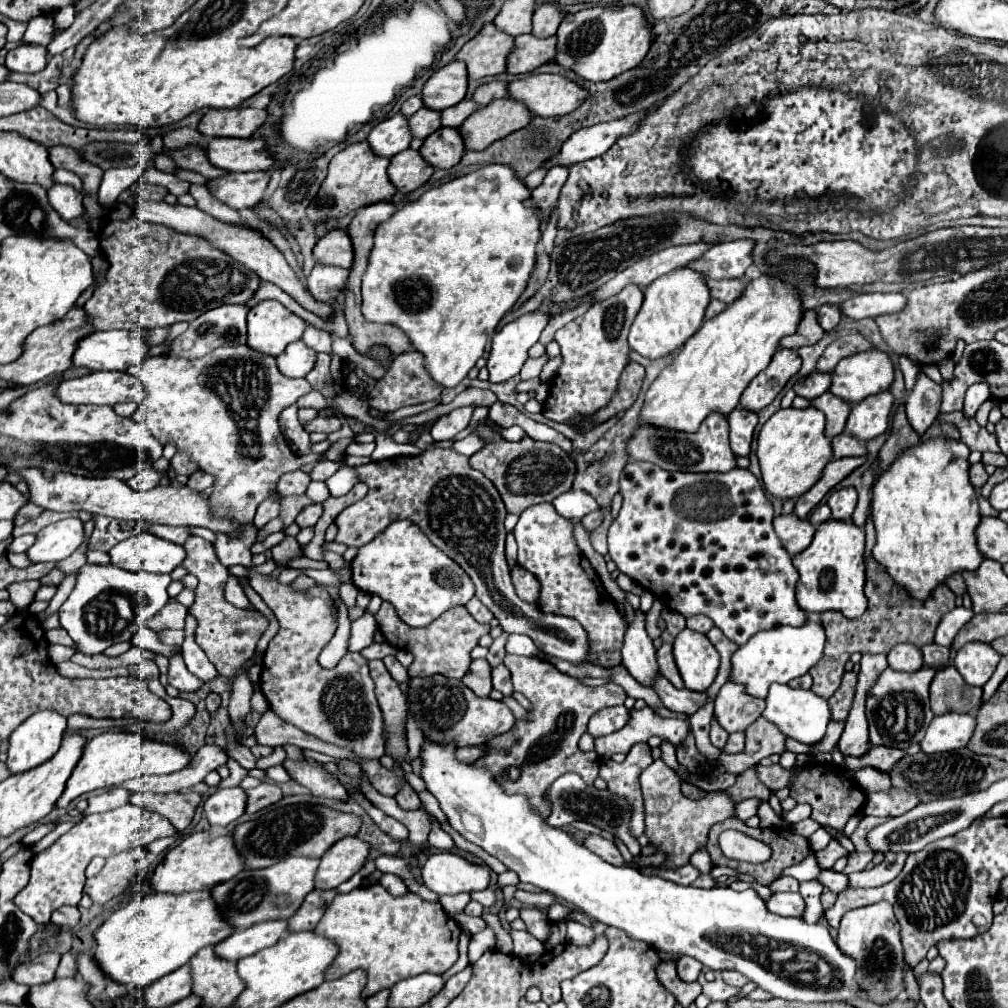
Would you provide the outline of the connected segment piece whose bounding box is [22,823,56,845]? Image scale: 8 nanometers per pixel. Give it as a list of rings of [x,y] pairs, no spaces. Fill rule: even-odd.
[[[46,823],[46,825],[38,825],[38,827],[34,827],[34,829],[30,829],[26,835],[24,835],[24,839],[22,839],[22,843],[26,843],[26,845],[32,845],[32,843],[38,843],[46,833],[50,833],[52,829],[56,827],[56,823]]]

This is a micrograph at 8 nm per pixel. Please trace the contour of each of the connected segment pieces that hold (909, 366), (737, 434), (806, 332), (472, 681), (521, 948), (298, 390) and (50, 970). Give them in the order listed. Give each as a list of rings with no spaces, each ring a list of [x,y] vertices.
[[[900,357],[900,369],[902,369],[902,373],[904,373],[906,391],[910,391],[910,389],[914,387],[914,383],[916,383],[916,375],[918,375],[920,367],[918,367],[916,363],[912,363],[910,359],[906,359],[906,357]]]
[[[738,407],[734,413],[728,415],[728,423],[730,423],[730,445],[734,455],[748,457],[758,415],[750,411],[742,411],[742,407]]]
[[[804,311],[796,333],[780,339],[780,349],[794,349],[796,351],[804,345],[814,345],[822,339],[822,335],[824,335],[824,331],[822,331],[822,327],[818,327],[816,311]]]
[[[474,659],[470,665],[470,671],[464,675],[462,683],[472,689],[478,697],[488,697],[492,691],[492,679],[490,679],[492,667],[486,659]]]
[[[511,930],[512,939],[516,946],[513,946],[513,953],[519,957],[526,957],[531,954],[542,954],[544,944],[527,931]]]
[[[248,345],[218,347],[208,355],[196,359],[186,359],[178,355],[156,355],[148,357],[138,373],[138,379],[142,379],[148,391],[148,401],[152,405],[160,405],[160,411],[148,411],[144,417],[150,433],[160,443],[174,441],[180,451],[188,451],[194,457],[202,471],[216,477],[210,503],[218,515],[230,515],[234,519],[240,519],[242,523],[252,523],[256,507],[264,499],[274,495],[280,475],[296,471],[304,463],[323,459],[322,455],[315,453],[296,455],[278,427],[280,411],[296,403],[298,397],[310,393],[312,387],[306,379],[284,377],[278,371],[276,359],[272,355],[254,351]]]
[[[50,951],[50,953],[42,953],[40,957],[28,959],[28,963],[18,967],[18,971],[14,973],[14,981],[32,987],[56,979],[56,967],[60,963],[60,957],[62,957],[60,953]]]

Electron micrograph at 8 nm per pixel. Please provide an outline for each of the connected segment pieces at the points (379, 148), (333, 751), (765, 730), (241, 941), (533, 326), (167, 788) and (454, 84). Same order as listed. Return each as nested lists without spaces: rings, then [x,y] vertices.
[[[396,113],[394,117],[378,123],[368,135],[370,147],[382,157],[394,157],[396,153],[408,149],[410,141],[412,131],[408,125],[408,117],[404,117],[402,113]]]
[[[268,709],[262,719],[258,721],[258,725],[254,727],[254,737],[256,737],[256,743],[260,745],[270,745],[270,747],[276,747],[276,745],[284,745],[284,743],[292,743],[300,749],[310,749],[310,751],[318,751],[318,753],[324,753],[324,755],[330,755],[334,759],[348,759],[352,757],[352,753],[344,747],[336,747],[336,745],[330,745],[330,743],[322,743],[320,739],[314,739],[312,735],[306,735],[302,731],[298,731],[294,725],[282,721],[280,717],[276,717],[276,713],[272,709]]]
[[[758,717],[748,729],[746,729],[746,747],[742,753],[726,753],[722,751],[718,761],[722,763],[722,767],[732,773],[732,775],[740,775],[742,771],[754,767],[760,763],[760,759],[768,757],[768,755],[782,755],[786,751],[784,747],[786,743],[786,735],[770,721],[766,721],[764,717]]]
[[[276,919],[276,921],[262,921],[258,925],[252,925],[248,929],[238,929],[234,935],[224,939],[216,945],[216,955],[238,961],[242,957],[254,955],[260,949],[266,949],[274,945],[280,937],[288,933],[288,921]]]
[[[544,311],[526,313],[520,319],[504,325],[494,335],[492,351],[486,363],[490,383],[504,383],[520,373],[524,361],[528,359],[528,349],[538,341],[548,321],[550,317]]]
[[[202,745],[194,759],[178,773],[170,775],[150,775],[150,777],[138,777],[124,781],[120,787],[138,793],[138,791],[152,791],[152,793],[170,793],[170,791],[184,791],[200,783],[210,771],[214,771],[220,765],[226,765],[228,755],[218,745]]]
[[[452,61],[440,71],[436,71],[424,85],[422,99],[426,107],[444,111],[458,105],[468,89],[468,73],[464,61]]]

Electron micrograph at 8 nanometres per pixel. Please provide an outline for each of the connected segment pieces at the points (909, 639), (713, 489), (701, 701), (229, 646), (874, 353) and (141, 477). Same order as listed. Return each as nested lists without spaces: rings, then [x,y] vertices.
[[[870,515],[866,519],[864,531],[866,531],[864,593],[868,599],[868,609],[864,611],[862,617],[856,617],[856,619],[846,619],[844,615],[838,615],[838,611],[834,611],[834,613],[826,611],[820,615],[820,623],[826,631],[826,647],[824,647],[822,659],[810,669],[810,675],[814,679],[812,691],[824,699],[830,699],[834,695],[834,691],[840,687],[840,681],[844,675],[844,665],[852,653],[856,653],[856,651],[858,653],[888,653],[898,643],[912,643],[916,647],[934,643],[934,631],[936,631],[942,615],[956,607],[956,603],[954,603],[956,595],[946,585],[938,587],[938,591],[934,591],[934,595],[930,595],[930,599],[926,603],[916,603],[914,599],[906,599],[906,593],[898,591],[894,587],[894,583],[890,583],[890,579],[886,579],[886,575],[882,575],[882,569],[878,567],[878,563],[874,563],[872,547],[874,547],[876,533],[874,533]]]
[[[630,461],[624,467],[622,477],[620,477],[620,493],[624,497],[624,503],[622,503],[622,509],[620,509],[618,517],[612,521],[612,525],[608,529],[608,555],[618,565],[620,573],[628,575],[640,587],[650,591],[668,609],[684,615],[686,619],[692,617],[692,615],[698,615],[698,613],[708,615],[714,621],[714,625],[728,639],[732,639],[738,645],[746,643],[754,633],[758,633],[762,629],[770,629],[772,625],[802,627],[806,623],[806,613],[798,607],[798,603],[794,599],[794,583],[798,581],[798,571],[794,571],[792,557],[788,555],[788,551],[782,547],[782,541],[774,533],[774,527],[772,527],[772,519],[774,519],[772,503],[766,499],[766,493],[762,489],[760,481],[748,469],[736,467],[734,471],[728,471],[728,473],[698,475],[698,473],[670,473],[670,471],[662,471],[660,467],[654,467],[654,463],[646,463],[646,461],[634,461],[632,463]]]
[[[658,675],[654,689],[656,689],[660,701],[664,703],[664,707],[668,711],[672,711],[672,713],[684,713],[688,717],[694,715],[708,701],[706,693],[694,693],[694,691],[686,691],[686,689],[676,689],[662,675]]]
[[[192,535],[184,543],[184,549],[186,549],[186,559],[184,559],[182,567],[186,567],[188,573],[198,577],[198,587],[194,591],[196,599],[194,599],[192,607],[188,609],[188,613],[198,623],[196,631],[194,631],[194,639],[200,645],[200,649],[206,653],[210,663],[216,667],[216,671],[220,675],[232,679],[232,697],[230,697],[228,713],[230,713],[232,721],[236,723],[236,727],[244,727],[244,717],[250,713],[250,697],[254,693],[254,685],[252,685],[252,681],[248,679],[248,673],[246,673],[248,671],[246,663],[252,657],[258,639],[268,629],[268,619],[262,613],[238,609],[224,599],[224,587],[226,587],[230,573],[218,561],[216,551],[208,541]]]
[[[868,349],[842,359],[832,373],[830,391],[848,403],[888,389],[894,381],[894,365],[880,349]]]
[[[152,467],[150,469],[144,469],[144,471],[140,471],[138,475],[134,475],[132,479],[128,479],[126,483],[128,483],[128,487],[130,489],[134,489],[134,491],[148,491],[148,489],[152,489],[154,485],[158,485],[160,481],[162,481],[162,473],[158,473],[158,471],[154,471]]]

